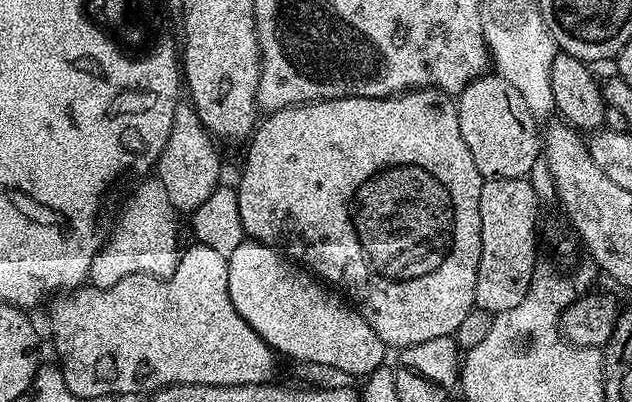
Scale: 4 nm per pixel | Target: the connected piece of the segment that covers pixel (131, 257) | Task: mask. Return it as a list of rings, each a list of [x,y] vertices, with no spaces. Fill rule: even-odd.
[[[159,180],[141,181],[136,188],[132,199],[123,203],[104,249],[90,266],[88,282],[103,290],[135,274],[149,274],[167,280],[180,263],[182,245],[176,239],[178,211],[171,206],[166,189]]]

